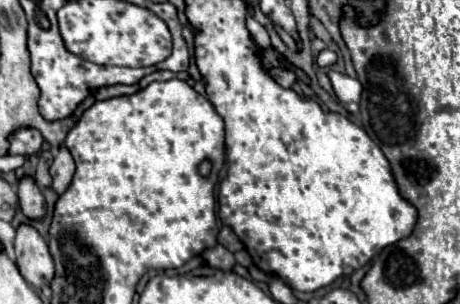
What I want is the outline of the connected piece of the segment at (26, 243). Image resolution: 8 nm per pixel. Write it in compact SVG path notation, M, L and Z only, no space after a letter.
M22 223L16 229L16 265L24 279L34 287L46 287L54 279L54 263L44 237L32 227Z

